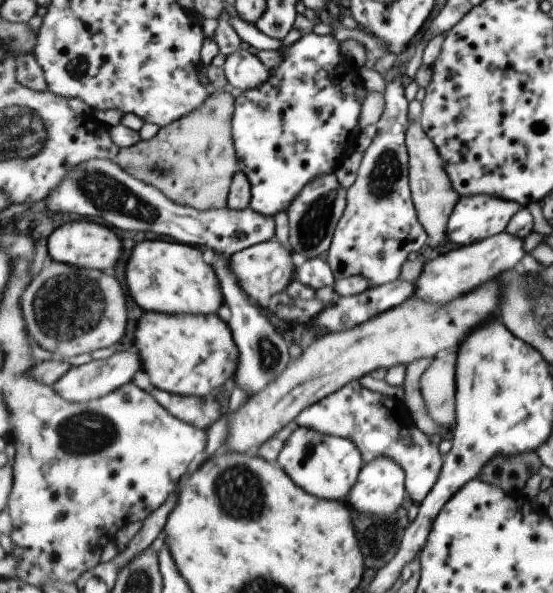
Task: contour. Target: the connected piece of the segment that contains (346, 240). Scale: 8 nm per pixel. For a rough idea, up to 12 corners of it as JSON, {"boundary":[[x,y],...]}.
{"boundary":[[393,75],[327,261],[401,276],[427,244],[410,187],[409,102]]}

